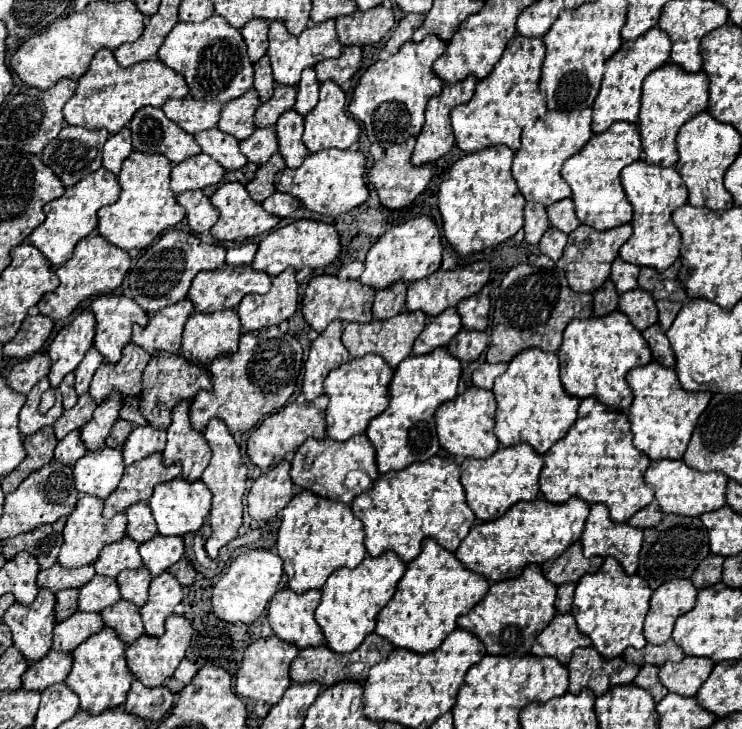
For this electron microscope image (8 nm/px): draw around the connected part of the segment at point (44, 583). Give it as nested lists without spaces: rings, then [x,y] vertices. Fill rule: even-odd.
[[[54,564],[48,570],[40,570],[38,574],[38,588],[48,588],[52,594],[66,590],[66,588],[80,588],[84,582],[92,580],[94,576],[94,566],[88,564],[84,568],[76,568],[76,570],[68,570],[68,568],[60,568],[60,564]]]

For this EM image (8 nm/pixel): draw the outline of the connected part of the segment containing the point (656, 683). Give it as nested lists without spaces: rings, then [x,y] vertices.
[[[646,664],[646,666],[640,668],[638,676],[634,678],[634,684],[636,684],[638,688],[648,690],[648,692],[652,694],[654,702],[660,702],[660,700],[668,694],[668,690],[666,690],[666,688],[660,684],[660,680],[658,680],[658,668],[656,668],[656,666],[650,666],[650,664]]]

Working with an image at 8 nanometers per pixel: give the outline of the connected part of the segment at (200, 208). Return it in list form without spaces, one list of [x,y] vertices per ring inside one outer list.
[[[202,190],[196,192],[182,192],[176,196],[178,204],[186,208],[186,218],[188,218],[188,226],[194,234],[202,234],[208,232],[216,220],[216,208],[212,208],[210,200],[202,194]]]

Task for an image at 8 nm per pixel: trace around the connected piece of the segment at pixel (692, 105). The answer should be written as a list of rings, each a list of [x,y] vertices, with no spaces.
[[[666,62],[662,68],[654,70],[642,86],[642,108],[640,108],[640,138],[644,148],[644,160],[656,166],[674,166],[678,162],[676,134],[682,124],[686,124],[696,114],[704,112],[708,106],[708,76],[704,72],[688,74],[680,72],[676,64]]]

